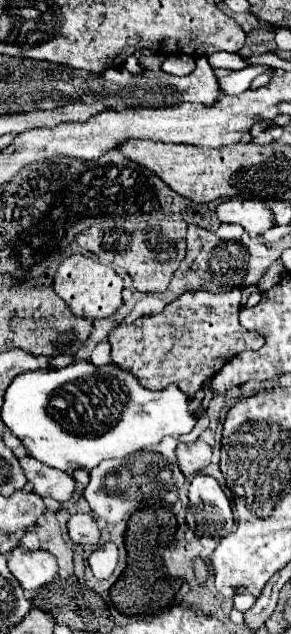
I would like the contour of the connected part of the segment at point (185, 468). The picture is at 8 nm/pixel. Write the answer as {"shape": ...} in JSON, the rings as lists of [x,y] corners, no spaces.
{"shape":[[[204,441],[194,443],[180,443],[176,447],[176,457],[180,463],[180,469],[186,477],[194,477],[200,471],[204,471],[212,457],[212,447]]]}

